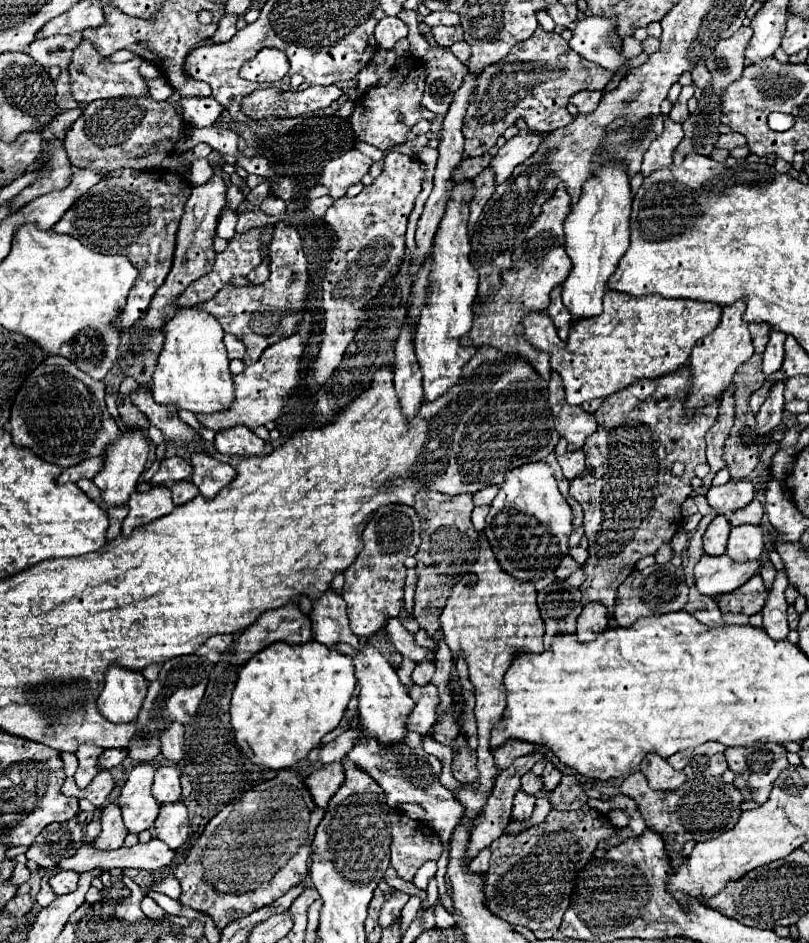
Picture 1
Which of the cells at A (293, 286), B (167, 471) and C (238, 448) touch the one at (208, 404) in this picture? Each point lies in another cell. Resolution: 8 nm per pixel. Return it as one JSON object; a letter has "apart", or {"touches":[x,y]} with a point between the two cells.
{"A":{"touches":[214,318]},"B":"apart","C":"apart"}

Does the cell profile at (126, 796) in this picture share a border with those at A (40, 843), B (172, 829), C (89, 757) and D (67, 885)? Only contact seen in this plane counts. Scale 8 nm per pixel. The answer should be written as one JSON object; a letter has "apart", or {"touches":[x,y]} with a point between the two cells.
{"A":"apart","B":{"touches":[157,816]},"C":"apart","D":"apart"}

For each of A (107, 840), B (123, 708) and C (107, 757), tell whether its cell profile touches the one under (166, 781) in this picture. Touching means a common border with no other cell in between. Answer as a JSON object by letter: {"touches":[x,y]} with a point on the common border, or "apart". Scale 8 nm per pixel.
{"A":"apart","B":"apart","C":"apart"}

